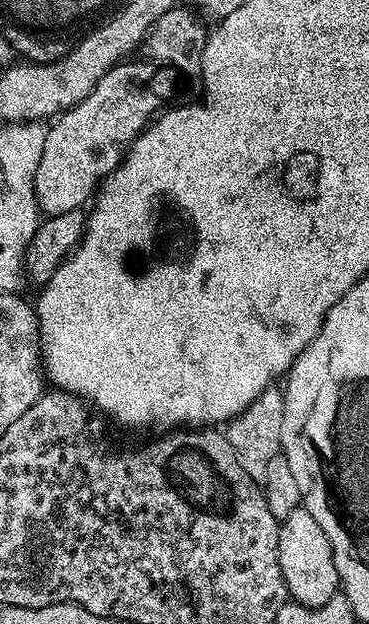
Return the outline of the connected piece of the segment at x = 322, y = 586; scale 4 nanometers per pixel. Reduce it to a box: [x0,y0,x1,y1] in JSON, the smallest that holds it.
[277,508,340,606]

